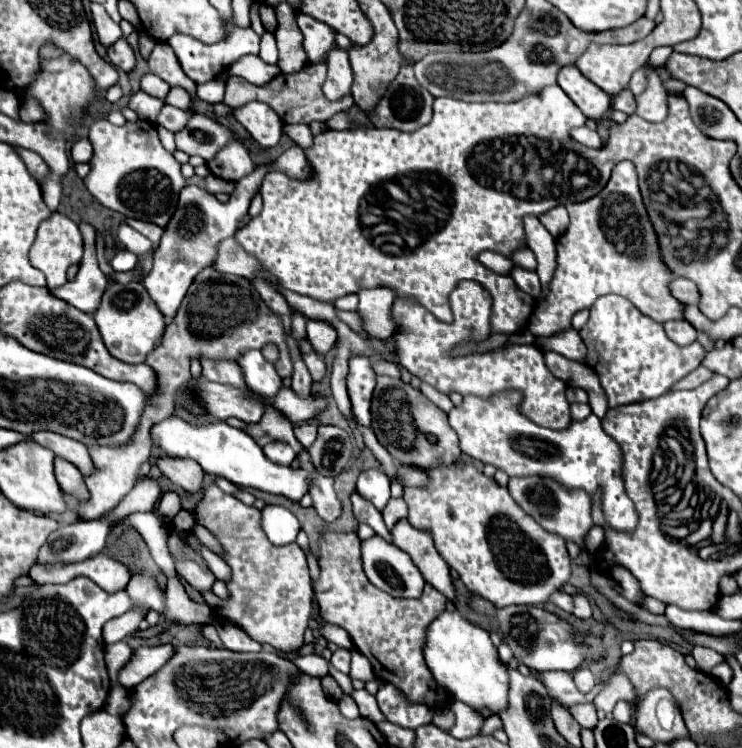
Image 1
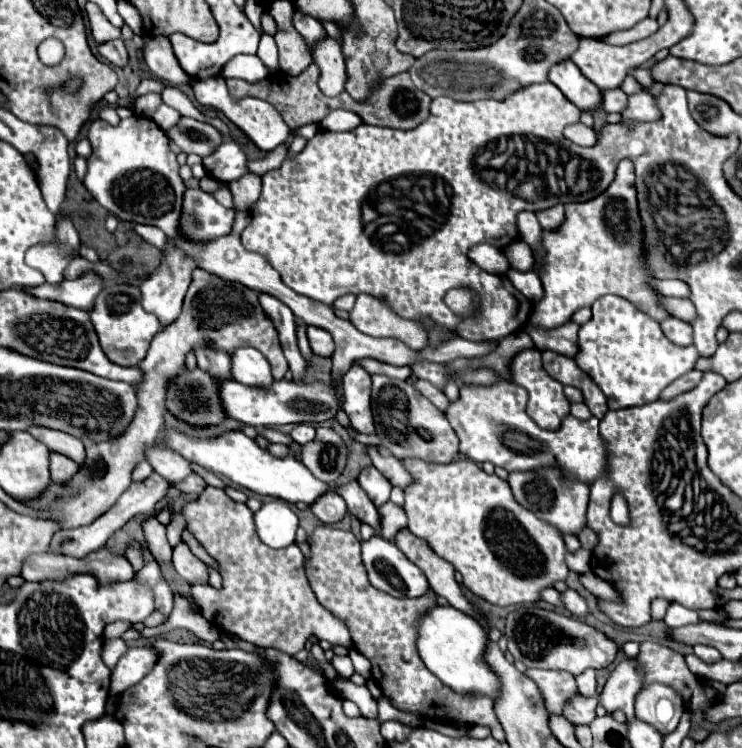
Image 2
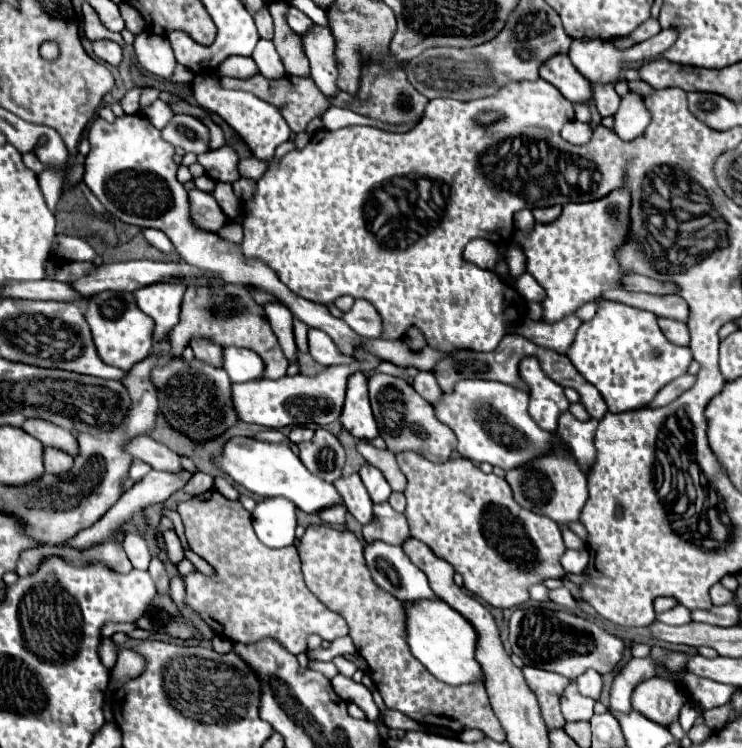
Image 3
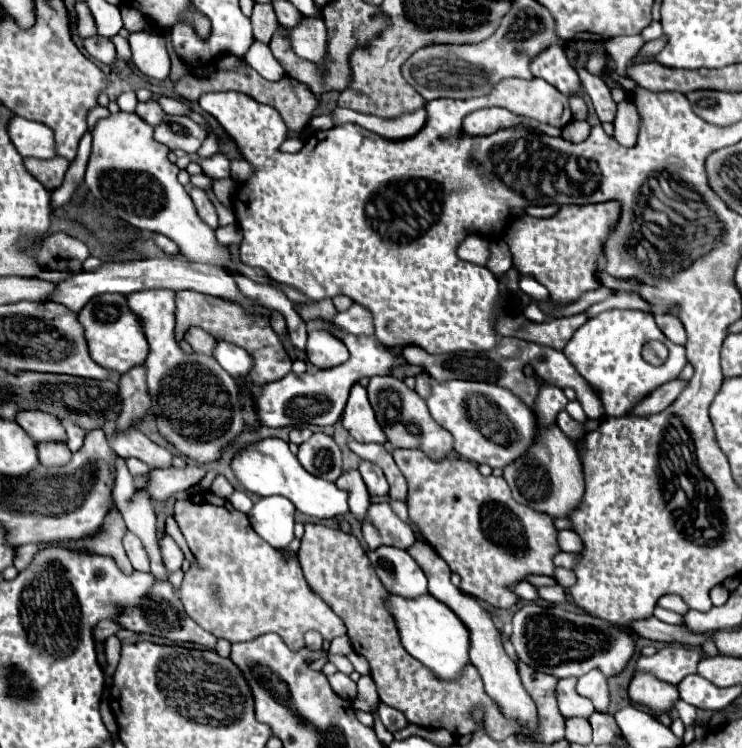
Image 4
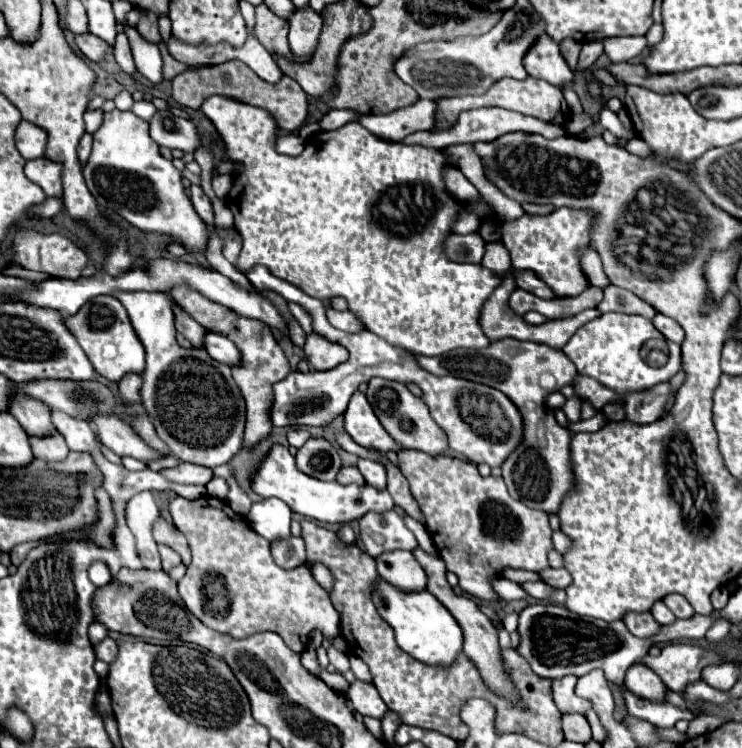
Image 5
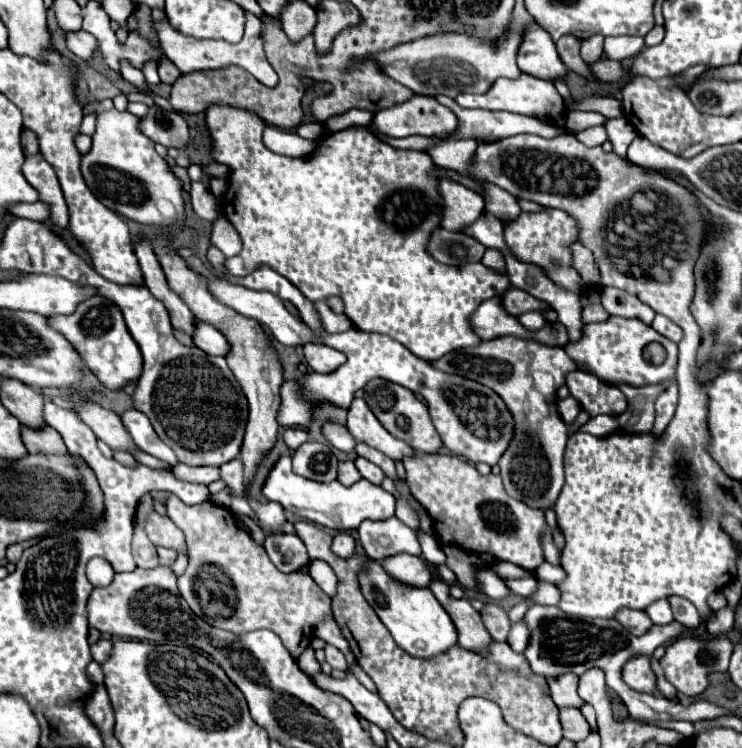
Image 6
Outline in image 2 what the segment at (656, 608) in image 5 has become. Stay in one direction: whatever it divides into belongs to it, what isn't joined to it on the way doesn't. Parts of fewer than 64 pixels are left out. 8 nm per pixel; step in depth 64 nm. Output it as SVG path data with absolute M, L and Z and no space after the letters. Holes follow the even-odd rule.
M670 604L668 612L664 616L664 622L670 628L680 628L680 626L688 626L688 624L698 624L702 620L698 618L698 614L694 610L688 610L688 608L678 606L678 604Z

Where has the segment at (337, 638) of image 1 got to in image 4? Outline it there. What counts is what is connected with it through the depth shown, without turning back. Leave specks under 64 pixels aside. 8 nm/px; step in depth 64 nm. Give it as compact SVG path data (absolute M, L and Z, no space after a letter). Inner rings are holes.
M212 492L190 494L176 502L174 518L198 560L198 566L184 574L180 600L186 614L204 630L228 642L248 642L274 632L294 652L304 648L304 634L310 630L320 632L324 640L346 634L342 618L308 588L298 558L268 546L252 530L248 516L234 510L228 500Z

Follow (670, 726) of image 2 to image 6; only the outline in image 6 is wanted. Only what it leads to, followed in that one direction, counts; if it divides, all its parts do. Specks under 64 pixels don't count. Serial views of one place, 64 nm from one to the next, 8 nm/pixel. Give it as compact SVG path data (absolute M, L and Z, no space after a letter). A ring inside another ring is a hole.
M640 656L640 658L632 658L624 670L622 670L622 680L638 692L646 692L646 694L656 694L658 690L658 682L656 682L656 674L652 672L650 666L650 658Z

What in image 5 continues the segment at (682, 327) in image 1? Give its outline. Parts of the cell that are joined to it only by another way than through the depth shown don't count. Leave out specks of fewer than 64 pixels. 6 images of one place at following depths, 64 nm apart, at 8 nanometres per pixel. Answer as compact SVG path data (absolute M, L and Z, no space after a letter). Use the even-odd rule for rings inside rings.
M660 312L654 316L652 322L654 322L654 326L664 334L666 340L676 342L676 344L682 344L682 342L684 342L684 330L682 330L682 326L680 326L678 322L670 320L668 316L664 316L664 314L660 314Z

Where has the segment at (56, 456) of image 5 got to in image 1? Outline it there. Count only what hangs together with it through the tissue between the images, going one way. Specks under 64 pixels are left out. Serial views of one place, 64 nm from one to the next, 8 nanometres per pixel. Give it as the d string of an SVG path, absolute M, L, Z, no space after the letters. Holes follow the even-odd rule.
M56 458L54 460L54 474L56 474L56 480L60 484L60 488L70 494L72 498L76 500L90 500L90 492L86 490L86 484L84 484L84 476L80 474L80 470L66 462L64 458Z

